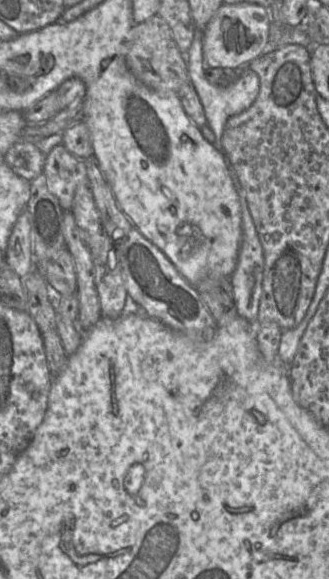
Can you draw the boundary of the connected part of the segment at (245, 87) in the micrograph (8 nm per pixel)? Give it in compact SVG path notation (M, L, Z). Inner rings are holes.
M196 29L192 44L185 54L189 81L196 90L202 104L206 123L214 134L215 141L212 144L218 151L224 153L221 144L223 129L230 117L238 115L251 107L259 92L259 77L252 70L246 70L234 83L229 86L219 86L211 84L205 77L205 65L203 58L203 33L204 30Z

